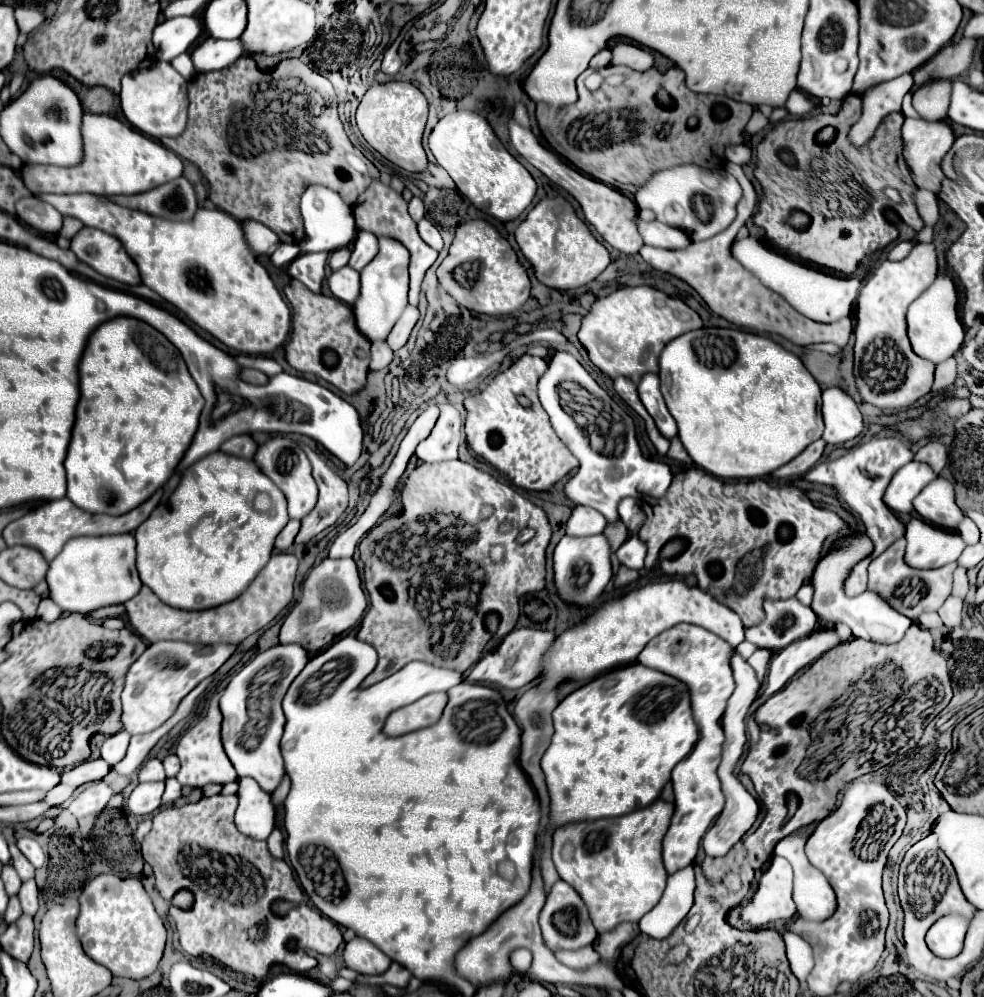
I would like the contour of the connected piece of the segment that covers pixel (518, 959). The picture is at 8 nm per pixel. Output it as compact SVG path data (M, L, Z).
M516 949L512 953L512 959L510 959L510 965L516 969L516 971L528 971L528 967L532 965L532 953L528 949Z

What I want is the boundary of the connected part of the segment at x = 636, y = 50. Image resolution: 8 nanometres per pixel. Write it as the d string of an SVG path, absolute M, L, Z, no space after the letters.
M616 43L612 45L612 65L626 65L636 71L648 71L654 67L654 57L650 51L640 49L638 45L630 43Z

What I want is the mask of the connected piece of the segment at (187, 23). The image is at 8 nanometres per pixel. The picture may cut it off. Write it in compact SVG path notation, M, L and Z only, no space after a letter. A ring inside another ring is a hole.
M196 17L166 19L154 29L154 47L157 60L170 62L184 51L190 51L200 35L200 21Z

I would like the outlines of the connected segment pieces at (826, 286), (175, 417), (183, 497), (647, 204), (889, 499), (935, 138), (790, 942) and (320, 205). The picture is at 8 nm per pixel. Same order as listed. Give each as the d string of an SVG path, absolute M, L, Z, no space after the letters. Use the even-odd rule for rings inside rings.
M752 237L736 241L732 247L732 255L748 271L752 271L766 287L780 293L786 301L790 301L790 305L794 309L798 309L798 313L802 313L804 317L810 317L812 321L818 321L818 323L830 323L830 321L840 321L842 317L848 317L852 313L854 301L862 287L862 283L854 277L850 277L850 279L834 277L834 275L822 273L818 269L800 265L794 259L786 259L784 255L770 251L758 239L752 239Z
M116 317L100 325L92 333L80 361L80 401L64 461L70 501L90 513L108 515L122 515L142 505L178 467L194 439L202 407L204 397L188 373L180 351L160 331L132 317Z
M222 451L210 453L186 469L180 485L168 499L168 507L158 505L136 529L136 567L140 581L150 587L162 603L174 609L202 611L224 605L242 595L268 563L274 541L286 523L288 513L284 493L254 465L254 461L232 457Z
M680 165L654 173L634 197L640 209L652 209L660 223L686 231L690 241L698 243L718 235L736 219L740 195L742 189L732 175L726 175L724 171L704 171L696 165Z
M910 461L902 469L898 469L884 493L884 503L896 513L910 513L912 499L930 483L936 475L926 463Z
M906 119L902 125L902 139L904 139L904 159L912 171L912 179L916 187L928 189L932 193L940 193L940 183L944 179L940 161L944 159L944 155L950 151L950 147L956 141L952 127L944 121L930 123L924 119Z
M786 935L784 943L786 943L786 957L788 957L792 973L798 977L798 981L804 981L808 977L808 973L812 971L812 967L814 967L812 947L796 935Z
M310 185L304 195L302 195L302 217L304 217L304 227L306 235L300 241L302 253L312 253L312 251L334 251L340 247L348 247L350 241L356 237L356 225L354 225L354 213L352 207L342 201L342 197L324 187L324 185Z

